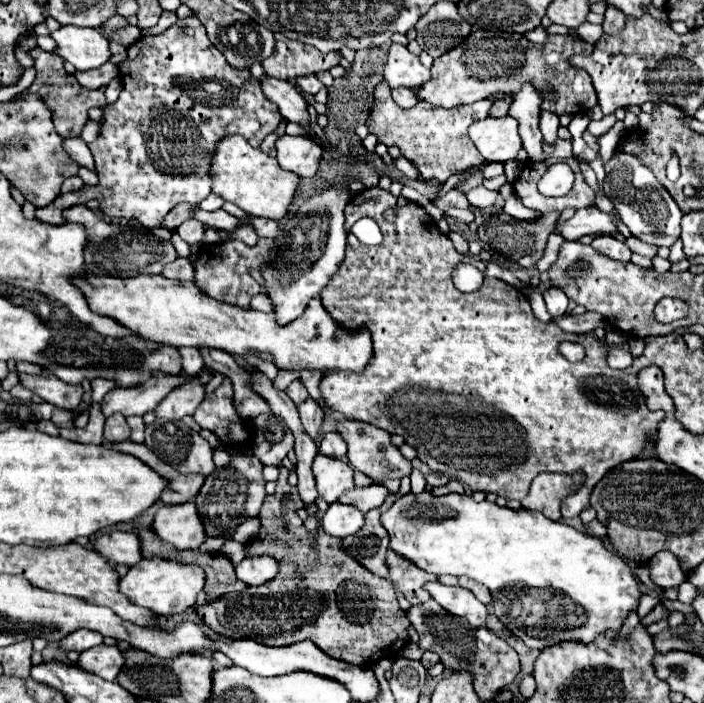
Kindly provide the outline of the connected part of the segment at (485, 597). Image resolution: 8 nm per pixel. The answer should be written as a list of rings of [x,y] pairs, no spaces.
[[[459,577],[459,585],[465,587],[465,589],[469,589],[469,591],[473,591],[475,597],[477,597],[481,603],[485,603],[485,605],[491,603],[491,593],[487,591],[487,587],[485,587],[483,583],[477,583],[477,581],[469,579],[469,577]]]

